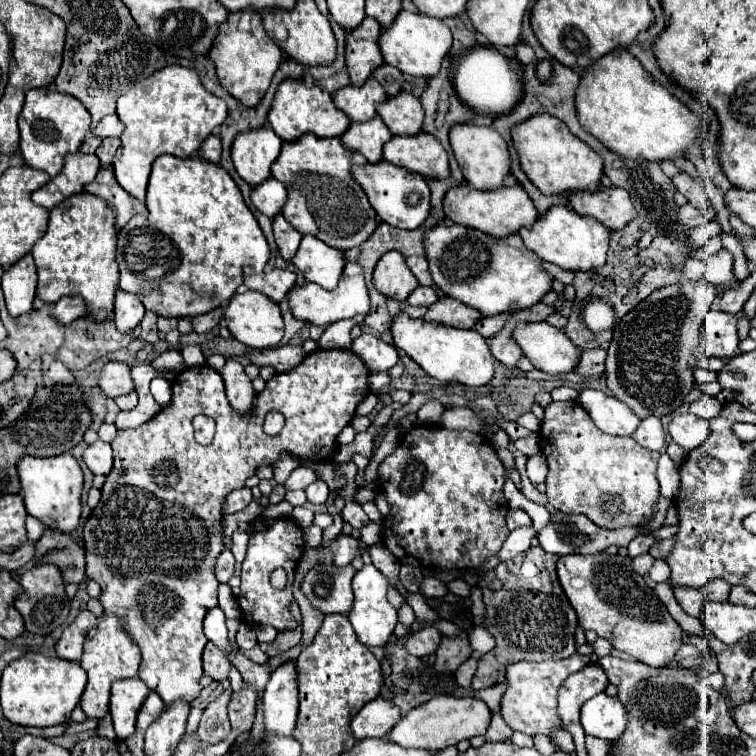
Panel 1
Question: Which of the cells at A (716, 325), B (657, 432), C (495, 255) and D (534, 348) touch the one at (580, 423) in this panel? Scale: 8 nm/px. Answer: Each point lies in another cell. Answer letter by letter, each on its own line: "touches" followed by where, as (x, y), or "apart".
A: apart
B: touches (643, 446)
C: apart
D: apart

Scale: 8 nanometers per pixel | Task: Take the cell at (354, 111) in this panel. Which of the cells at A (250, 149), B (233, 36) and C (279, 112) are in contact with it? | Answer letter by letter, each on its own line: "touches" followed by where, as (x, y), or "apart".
A: apart
B: apart
C: touches (340, 108)

